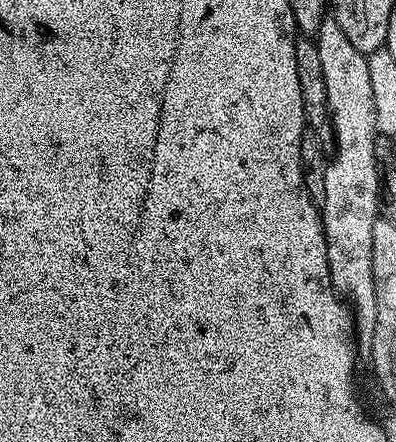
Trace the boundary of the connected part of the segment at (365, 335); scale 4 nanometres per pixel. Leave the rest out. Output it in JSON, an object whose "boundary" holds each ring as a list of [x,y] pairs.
{"boundary":[[[328,16],[320,24],[316,41],[321,71],[324,72],[326,110],[330,113],[332,147],[334,146],[334,155],[331,158],[329,155],[324,166],[324,196],[320,200],[330,285],[348,303],[352,311],[352,326],[356,331],[357,345],[366,348],[372,340],[372,328],[376,328],[376,284],[372,276],[372,224],[376,224],[380,217],[380,160],[374,151],[374,141],[379,134],[376,128],[376,100],[372,96],[372,76],[368,72],[367,55],[352,48],[348,36],[344,36],[340,24],[336,24],[333,17]]]}

